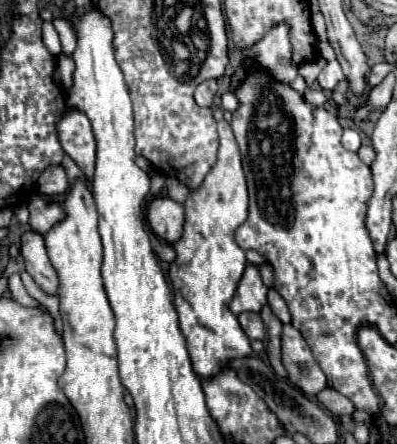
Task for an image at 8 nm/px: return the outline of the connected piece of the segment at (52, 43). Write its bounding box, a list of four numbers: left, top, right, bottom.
[42,21,60,57]

